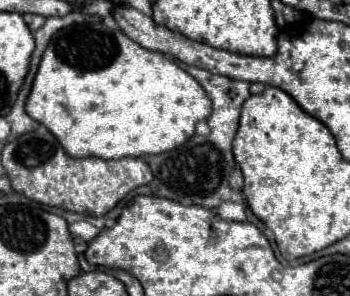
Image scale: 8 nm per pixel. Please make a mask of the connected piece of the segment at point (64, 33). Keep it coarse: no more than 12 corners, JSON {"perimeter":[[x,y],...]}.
{"perimeter":[[112,17],[58,31],[26,113],[70,157],[158,155],[212,111]]}

